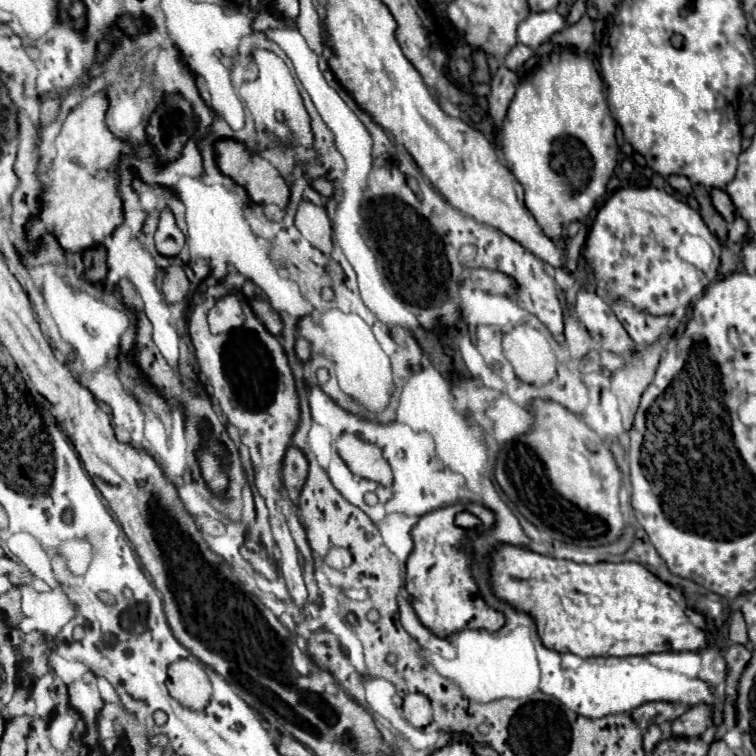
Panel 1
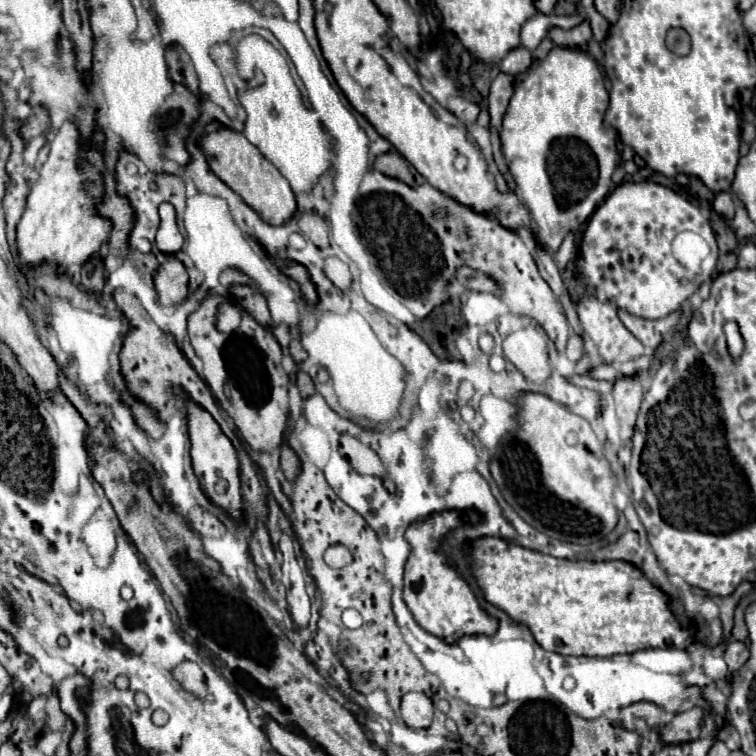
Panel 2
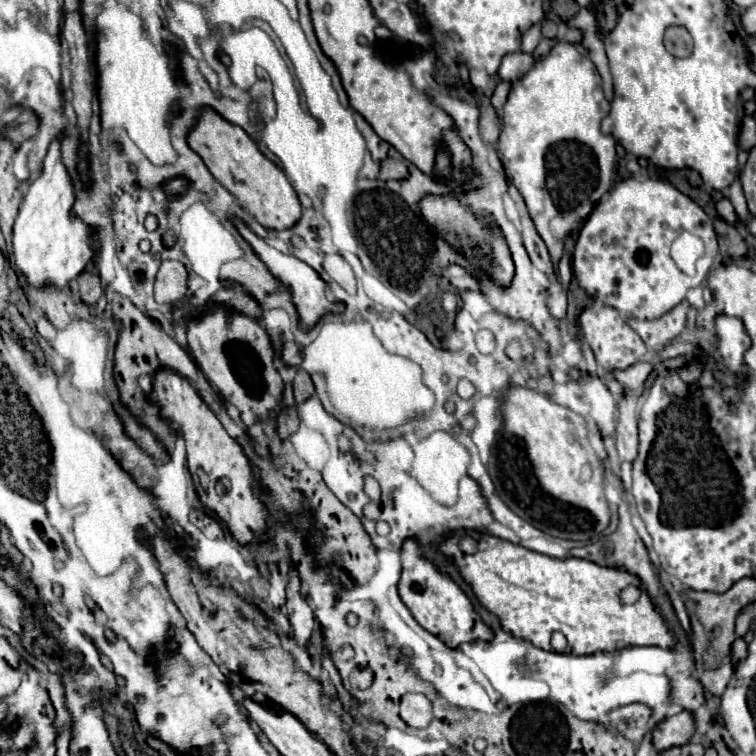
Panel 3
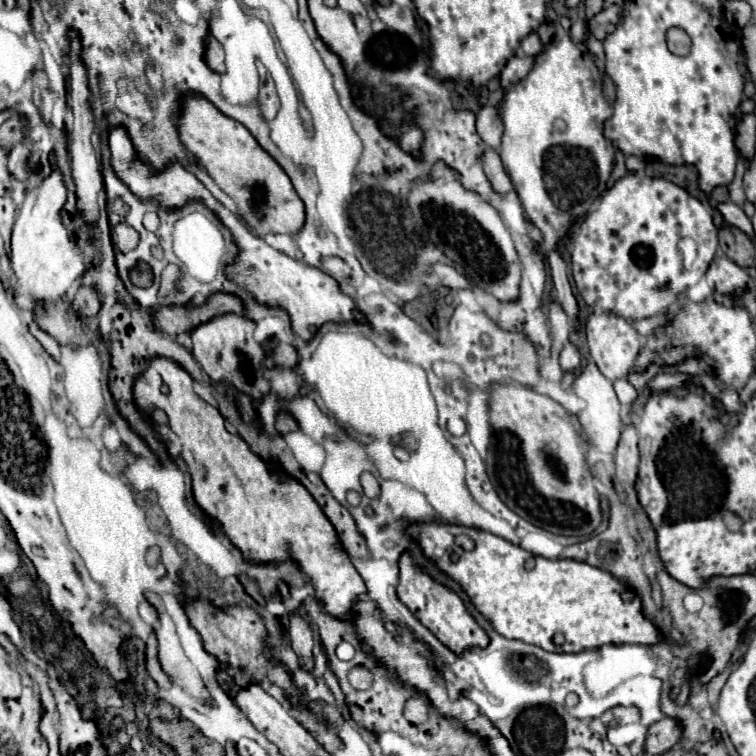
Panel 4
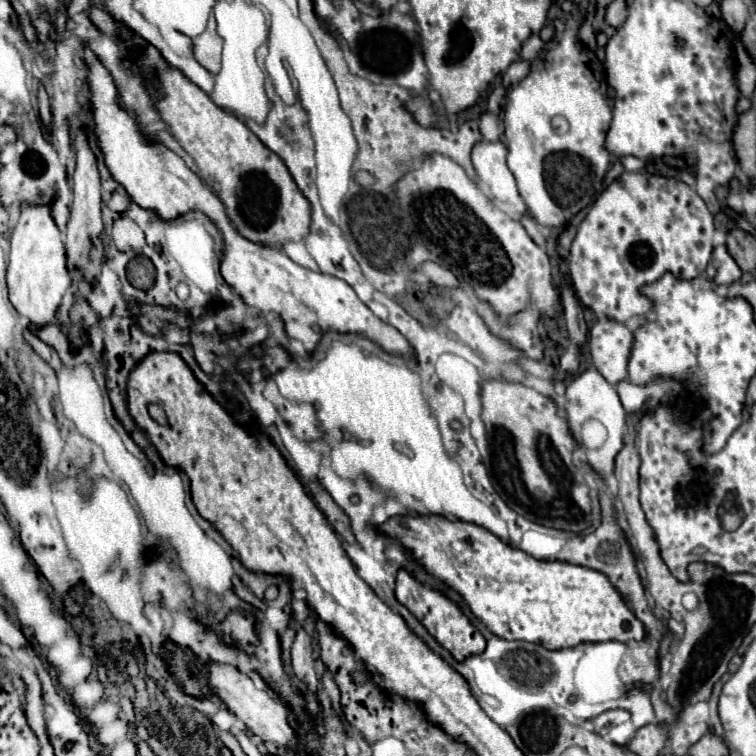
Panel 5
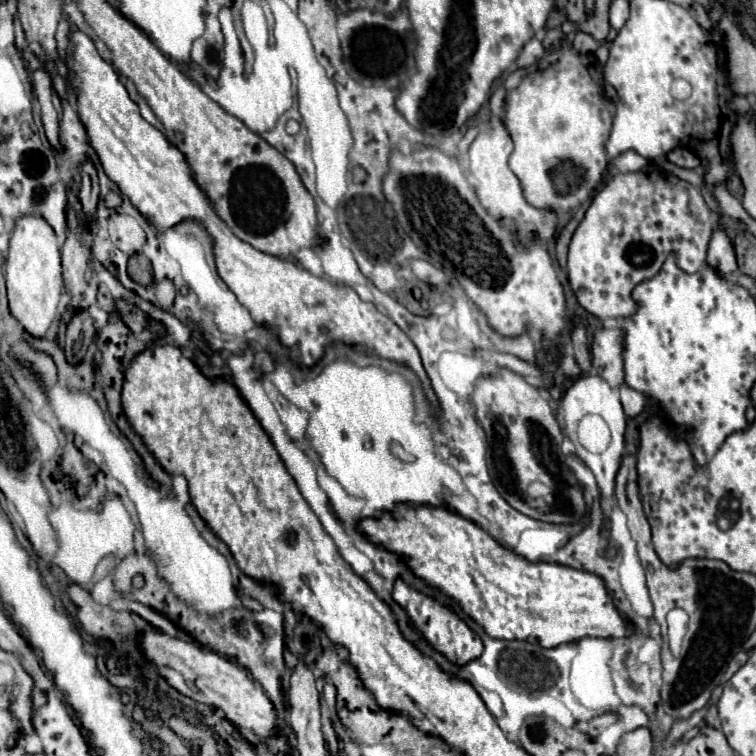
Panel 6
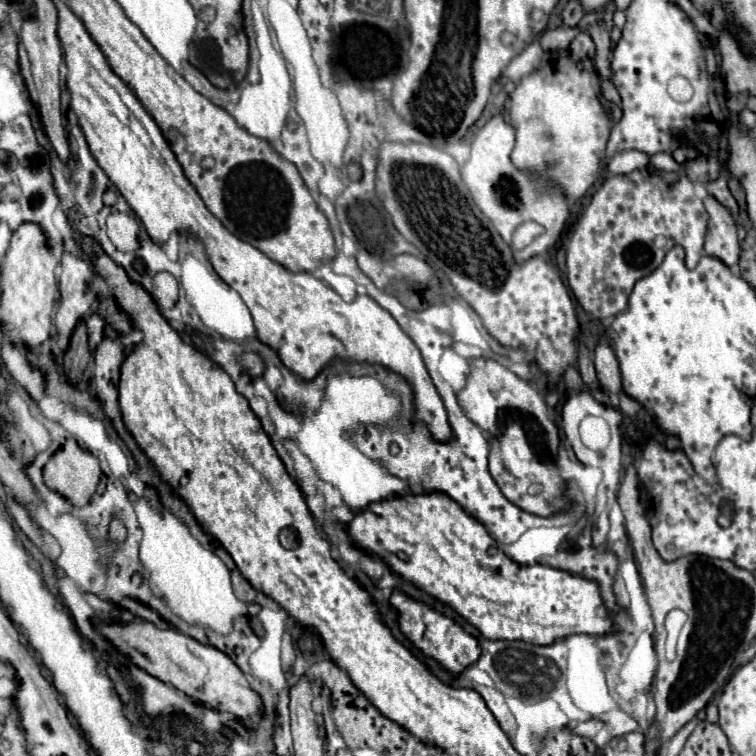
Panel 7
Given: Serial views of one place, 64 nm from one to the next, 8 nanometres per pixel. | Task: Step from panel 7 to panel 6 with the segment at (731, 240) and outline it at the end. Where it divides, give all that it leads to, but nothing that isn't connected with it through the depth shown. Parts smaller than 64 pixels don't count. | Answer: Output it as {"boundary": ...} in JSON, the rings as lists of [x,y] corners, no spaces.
{"boundary":[[[716,230],[712,234],[710,246],[708,246],[708,266],[716,268],[716,272],[720,272],[720,276],[724,276],[724,278],[728,278],[730,274],[734,274],[738,270],[732,242],[720,230]]]}

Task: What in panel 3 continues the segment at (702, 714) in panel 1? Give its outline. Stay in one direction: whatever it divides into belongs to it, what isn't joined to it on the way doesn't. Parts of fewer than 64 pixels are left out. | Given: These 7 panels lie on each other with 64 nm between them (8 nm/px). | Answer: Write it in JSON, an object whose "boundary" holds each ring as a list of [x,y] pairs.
{"boundary":[[[682,710],[680,714],[668,716],[662,724],[658,724],[654,728],[654,732],[652,732],[654,748],[660,752],[664,748],[688,744],[690,738],[694,736],[694,732],[696,732],[694,714],[690,710]]]}

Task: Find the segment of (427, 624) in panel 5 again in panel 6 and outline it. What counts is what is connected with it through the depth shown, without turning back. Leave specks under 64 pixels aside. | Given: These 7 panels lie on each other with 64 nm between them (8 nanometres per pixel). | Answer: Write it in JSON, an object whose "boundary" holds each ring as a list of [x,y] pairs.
{"boundary":[[[400,576],[396,578],[396,584],[394,584],[394,592],[392,592],[392,598],[408,612],[410,616],[410,622],[420,630],[420,634],[424,638],[428,638],[428,642],[438,650],[442,652],[448,660],[452,660],[454,664],[458,666],[464,666],[466,662],[478,658],[484,650],[484,644],[480,640],[478,634],[474,634],[464,620],[460,620],[448,606],[440,604],[438,600],[430,598],[430,596],[424,596],[420,590],[412,588],[408,582],[400,580]]]}

